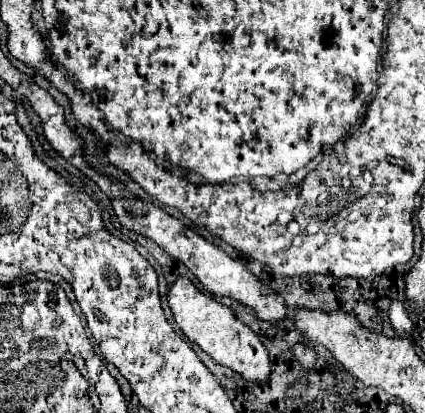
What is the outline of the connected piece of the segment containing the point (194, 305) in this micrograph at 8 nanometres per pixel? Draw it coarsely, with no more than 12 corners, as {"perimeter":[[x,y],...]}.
{"perimeter":[[176,280],[184,336],[248,384],[270,378],[258,336],[228,306]]}

